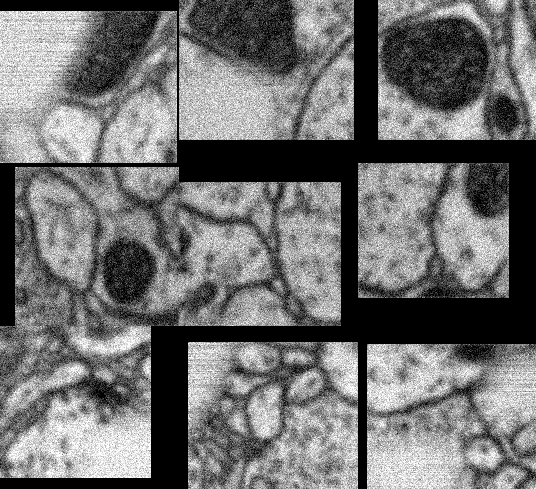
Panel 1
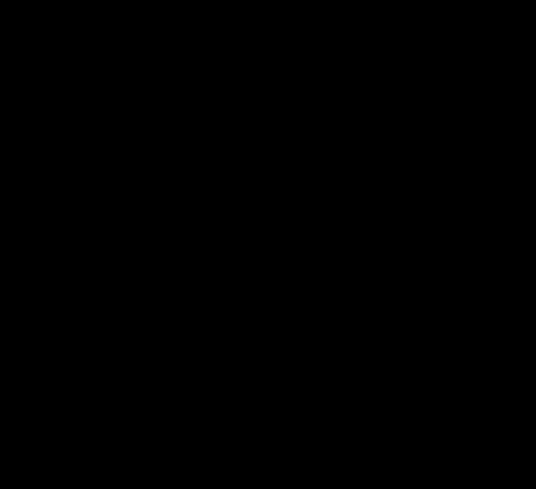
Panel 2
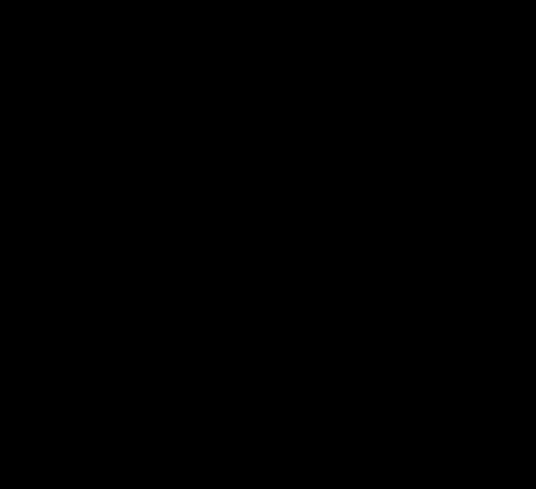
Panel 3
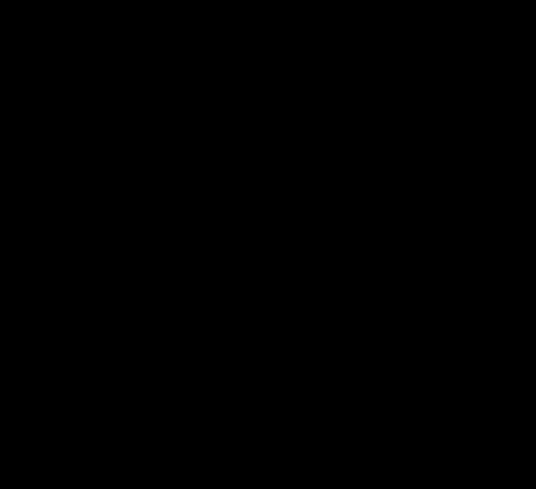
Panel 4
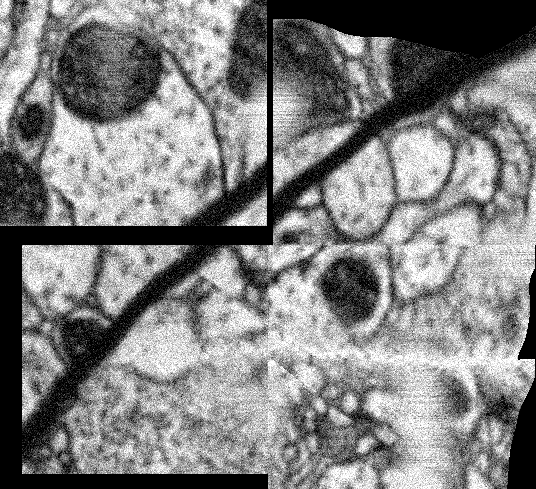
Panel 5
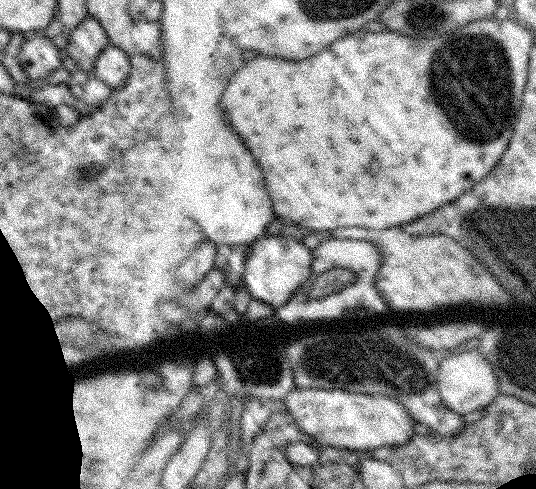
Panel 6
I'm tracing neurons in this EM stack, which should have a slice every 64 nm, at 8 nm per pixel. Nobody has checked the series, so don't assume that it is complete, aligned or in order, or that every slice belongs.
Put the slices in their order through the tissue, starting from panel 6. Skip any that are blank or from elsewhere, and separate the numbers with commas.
6, 1, 5

